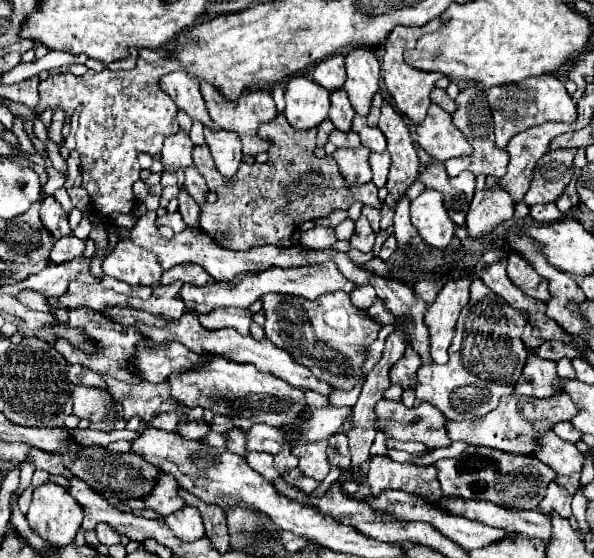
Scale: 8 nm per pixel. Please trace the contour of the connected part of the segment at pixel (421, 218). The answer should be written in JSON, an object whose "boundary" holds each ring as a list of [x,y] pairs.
{"boundary":[[[425,190],[411,202],[411,224],[431,248],[443,250],[453,240],[455,224],[443,206],[443,196],[435,190]]]}

